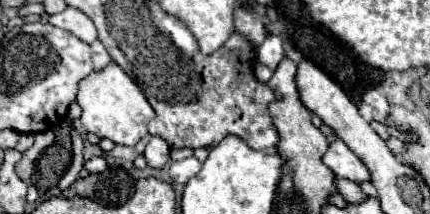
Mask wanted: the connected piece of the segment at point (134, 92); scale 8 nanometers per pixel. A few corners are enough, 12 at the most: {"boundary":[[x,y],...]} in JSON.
{"boundary":[[115,62],[79,82],[87,132],[123,146],[155,110]]}

